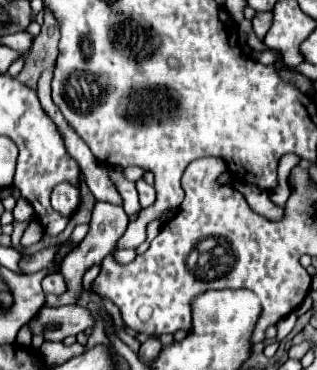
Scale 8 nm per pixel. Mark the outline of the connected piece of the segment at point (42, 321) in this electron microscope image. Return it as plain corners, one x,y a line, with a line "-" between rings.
42,305
38,313
26,323
32,335
42,335
44,341
62,341
68,335
78,335
94,325
94,317
80,305
48,307

